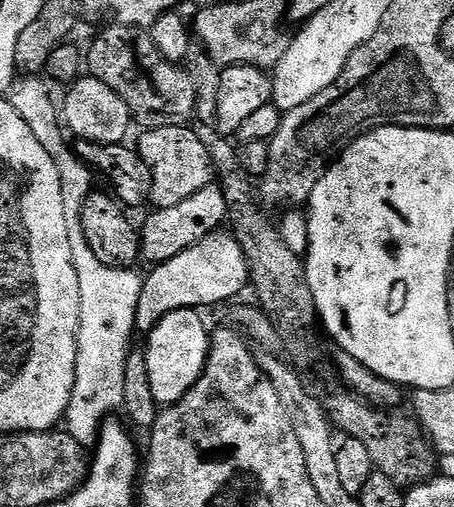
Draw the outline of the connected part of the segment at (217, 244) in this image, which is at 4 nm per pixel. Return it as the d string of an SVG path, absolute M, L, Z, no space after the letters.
M215 233L204 237L204 241L184 249L184 253L172 257L172 261L157 264L151 270L154 272L143 278L134 322L139 332L150 332L165 315L173 311L203 309L202 307L210 307L213 303L229 304L241 296L238 294L251 282L250 267L241 245L233 235L222 234Z

